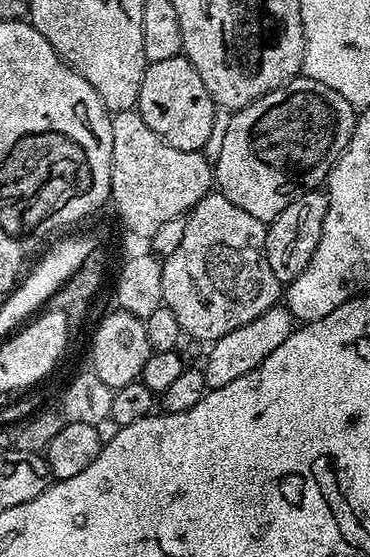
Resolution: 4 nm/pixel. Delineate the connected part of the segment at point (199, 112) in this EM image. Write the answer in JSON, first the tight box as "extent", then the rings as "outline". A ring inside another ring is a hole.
{"extent":[139,57,217,152],"outline":[[[185,57],[157,60],[148,65],[145,76],[141,80],[139,93],[139,115],[173,148],[181,148],[185,152],[202,151],[203,145],[211,138],[215,126],[217,130],[217,107],[209,96],[209,88],[201,84],[201,76],[197,76],[197,68]]]}

